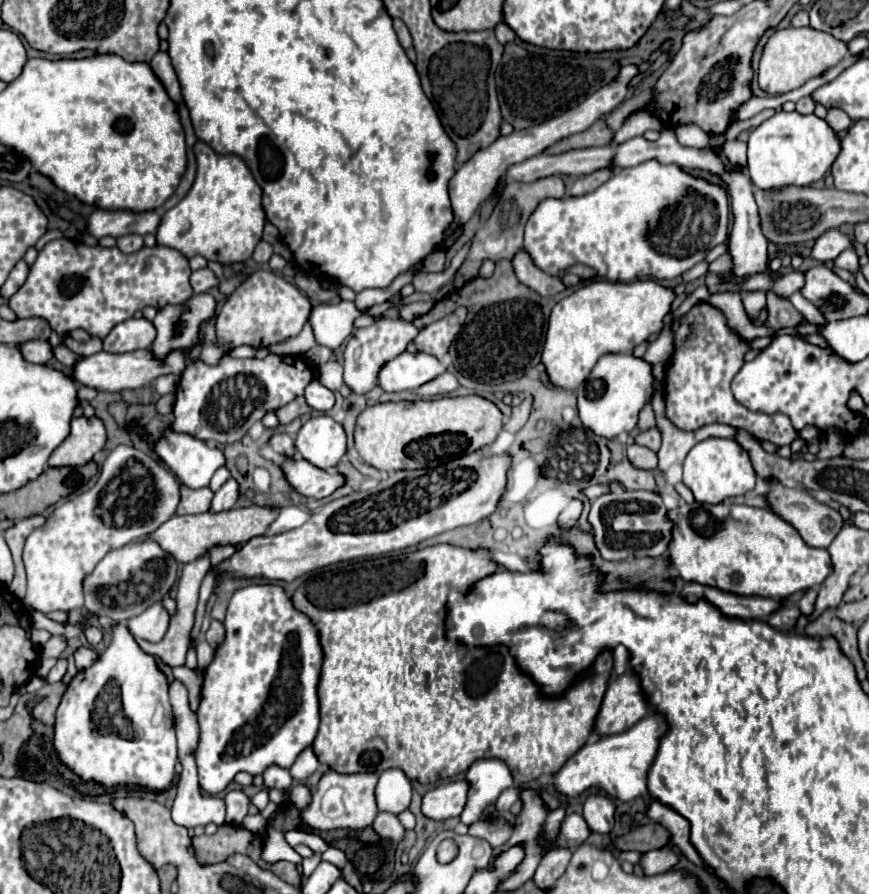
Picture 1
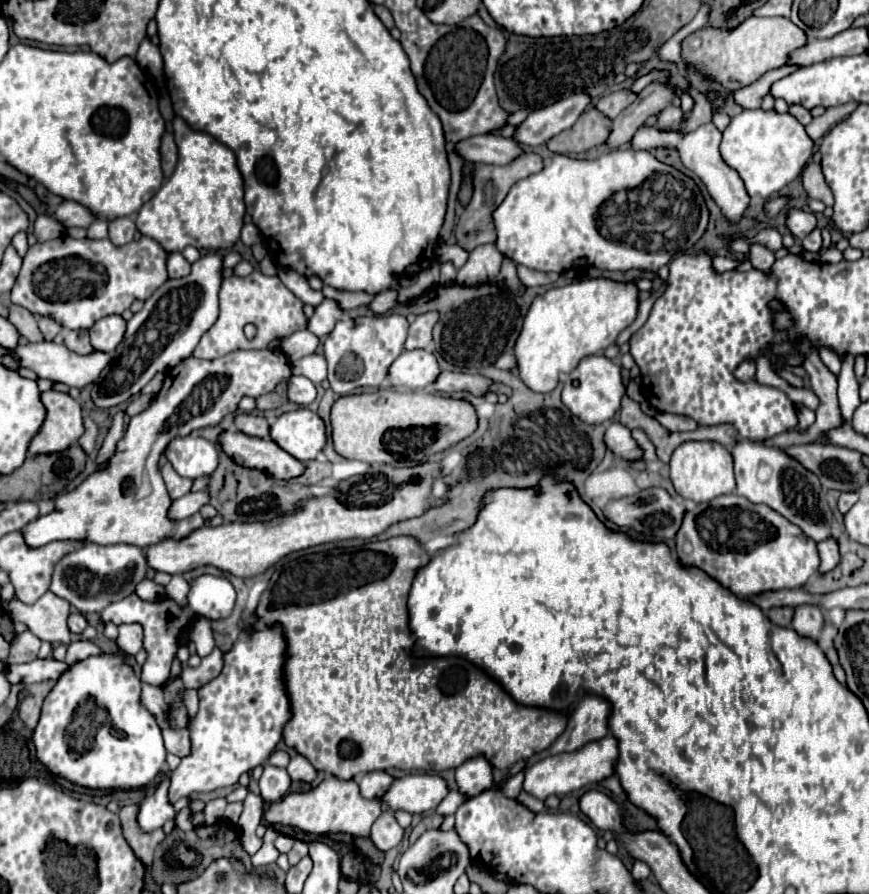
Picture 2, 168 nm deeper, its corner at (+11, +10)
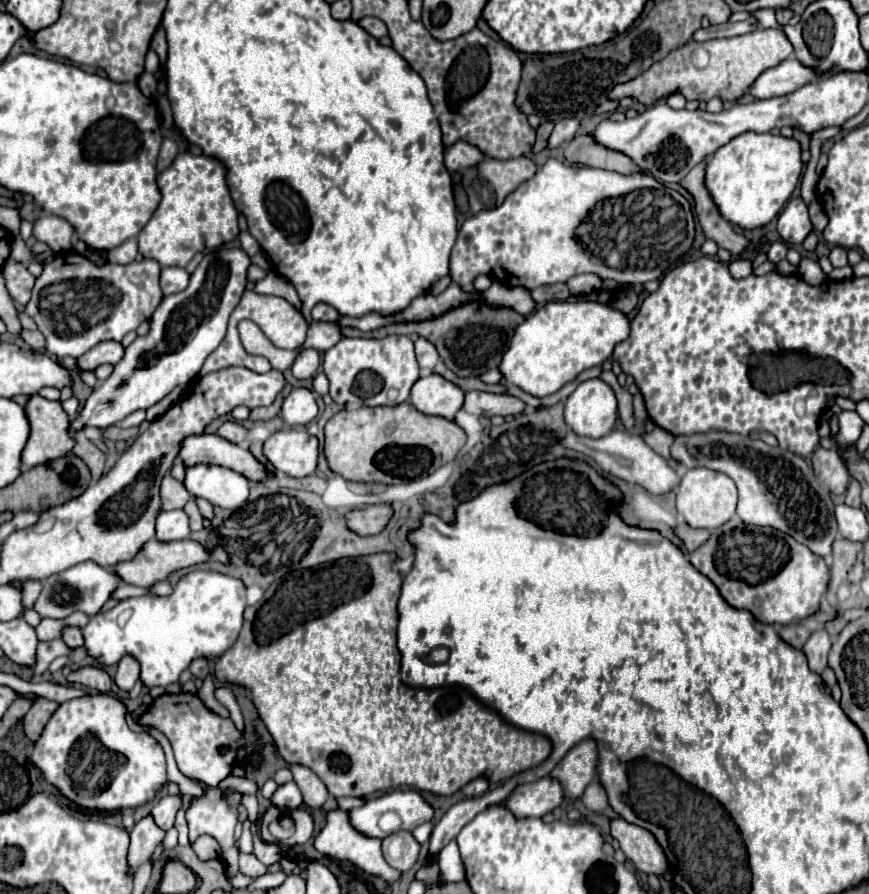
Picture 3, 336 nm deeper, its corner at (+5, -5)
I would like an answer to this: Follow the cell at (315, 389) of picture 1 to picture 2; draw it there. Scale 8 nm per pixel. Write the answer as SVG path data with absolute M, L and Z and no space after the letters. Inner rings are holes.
M291 377L289 387L287 387L287 395L289 395L289 401L293 401L293 403L309 405L315 401L317 389L307 377Z

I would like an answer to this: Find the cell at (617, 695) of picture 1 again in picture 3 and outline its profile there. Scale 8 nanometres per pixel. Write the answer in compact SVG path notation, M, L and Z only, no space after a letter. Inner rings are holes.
M583 740L583 744L577 744L571 748L563 760L551 770L551 778L557 778L563 786L563 796L569 804L577 802L587 788L587 784L593 780L597 768L597 752L593 740Z

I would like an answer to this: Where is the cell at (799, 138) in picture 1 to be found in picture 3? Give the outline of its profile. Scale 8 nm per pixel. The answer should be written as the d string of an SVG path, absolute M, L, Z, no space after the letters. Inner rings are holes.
M745 132L737 138L733 138L729 144L719 148L707 162L705 168L705 186L719 210L719 214L733 226L739 226L743 230L753 230L759 226L765 226L771 222L787 204L791 198L799 178L803 174L803 162L801 162L801 148L799 142L793 138L783 138L781 134L757 134L757 132Z

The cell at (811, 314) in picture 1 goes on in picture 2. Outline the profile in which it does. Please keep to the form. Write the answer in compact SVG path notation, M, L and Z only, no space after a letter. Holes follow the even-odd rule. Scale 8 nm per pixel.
M819 345L819 355L821 355L823 363L829 365L829 369L831 369L833 373L839 373L839 369L841 369L841 359L839 359L839 355L837 355L831 347Z

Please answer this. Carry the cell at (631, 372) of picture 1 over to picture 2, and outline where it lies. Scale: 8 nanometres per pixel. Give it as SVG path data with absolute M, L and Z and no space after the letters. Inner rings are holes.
M589 355L567 375L561 399L565 407L581 421L589 425L601 425L603 421L613 419L613 415L621 409L623 395L625 395L625 383L621 379L621 365L613 363L605 355Z

